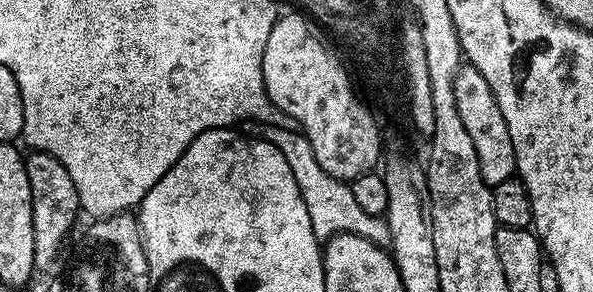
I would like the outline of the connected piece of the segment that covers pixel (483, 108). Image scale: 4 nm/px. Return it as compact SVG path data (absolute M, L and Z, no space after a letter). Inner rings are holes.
M463 65L454 75L454 92L456 113L460 113L460 121L464 123L464 129L468 131L468 137L472 137L472 145L476 147L482 180L493 189L496 185L515 178L516 157L512 149L512 137L508 137L504 113L500 113L500 105L496 105L496 97L492 89L488 89L488 81L480 77L475 67Z

